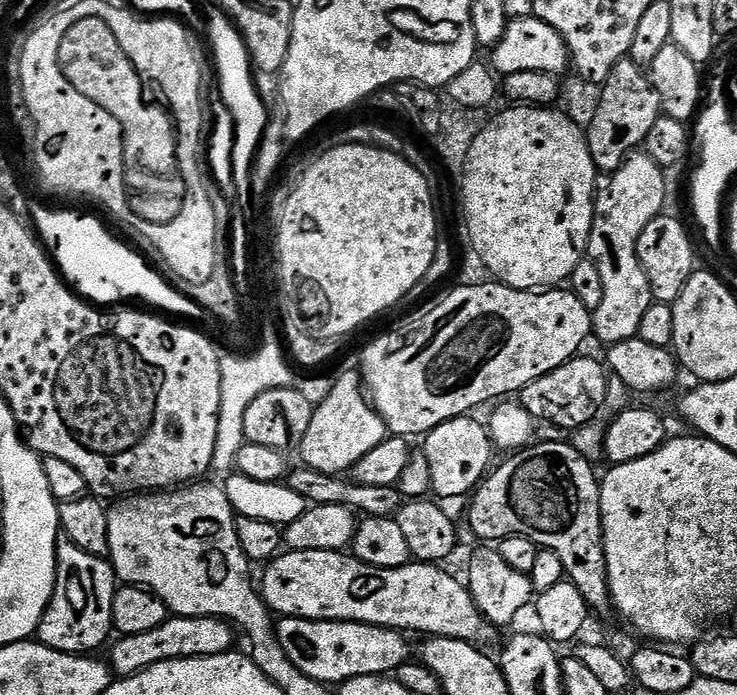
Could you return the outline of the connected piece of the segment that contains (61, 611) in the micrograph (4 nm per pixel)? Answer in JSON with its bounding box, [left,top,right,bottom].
[38,538,118,654]

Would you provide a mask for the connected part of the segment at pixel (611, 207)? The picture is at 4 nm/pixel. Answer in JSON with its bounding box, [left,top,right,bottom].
[586,154,668,346]

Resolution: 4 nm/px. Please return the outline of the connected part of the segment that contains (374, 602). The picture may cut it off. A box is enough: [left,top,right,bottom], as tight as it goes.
[258,550,490,642]

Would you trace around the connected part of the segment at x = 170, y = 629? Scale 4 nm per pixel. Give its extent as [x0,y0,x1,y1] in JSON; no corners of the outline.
[110,615,234,678]

